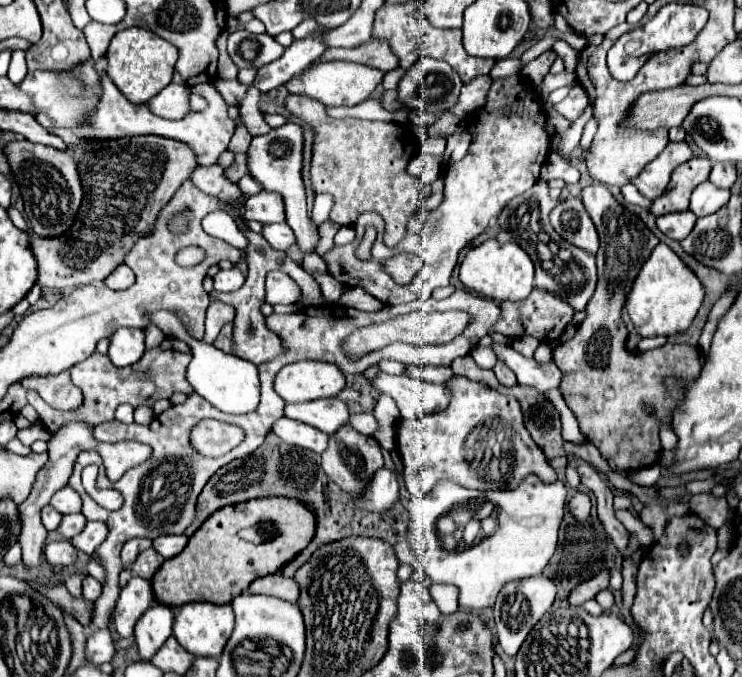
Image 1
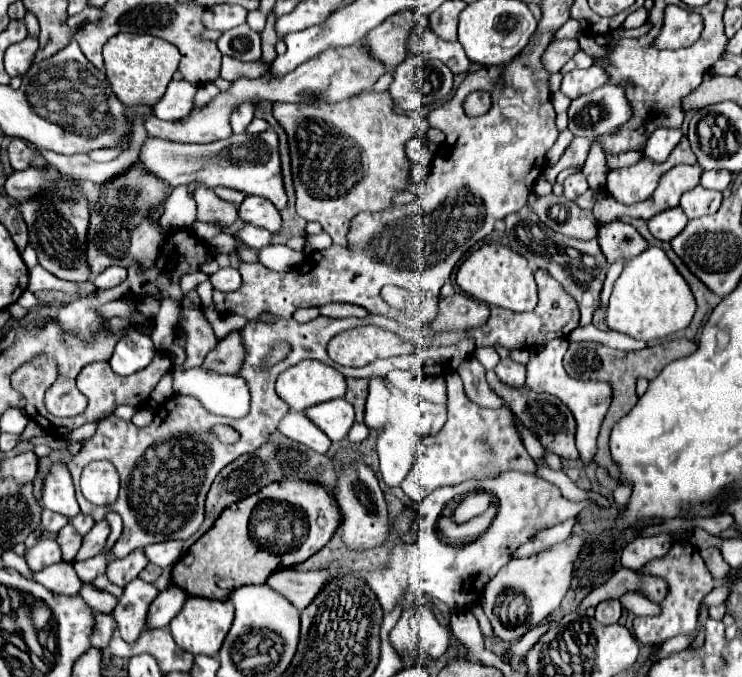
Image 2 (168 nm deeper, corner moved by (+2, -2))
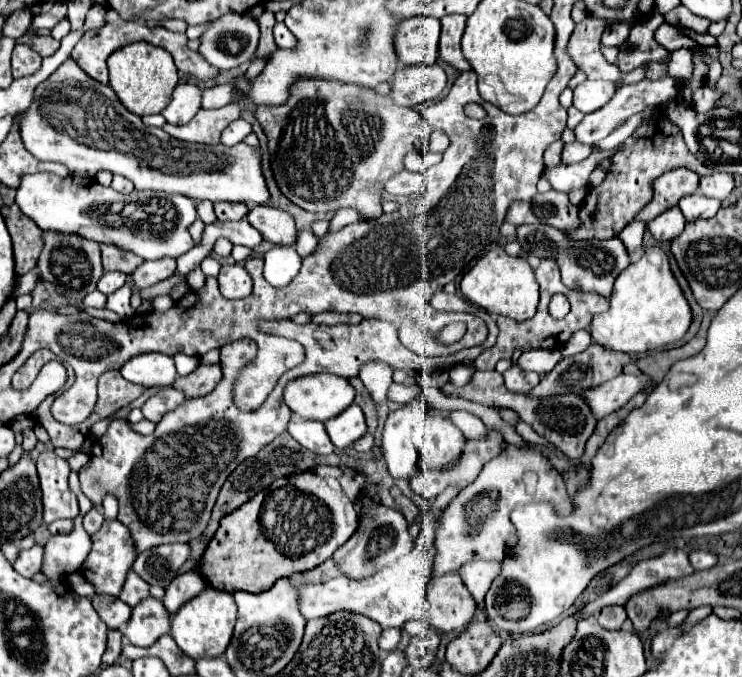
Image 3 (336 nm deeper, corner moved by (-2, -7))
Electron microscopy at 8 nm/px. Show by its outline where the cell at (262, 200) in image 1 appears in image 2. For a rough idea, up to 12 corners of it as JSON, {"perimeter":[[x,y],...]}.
{"perimeter":[[246,196],[238,208],[244,222],[278,232],[280,212],[270,200]]}

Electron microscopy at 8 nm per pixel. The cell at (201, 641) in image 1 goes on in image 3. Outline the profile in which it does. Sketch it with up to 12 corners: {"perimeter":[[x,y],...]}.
{"perimeter":[[206,587],[172,615],[192,659],[218,657],[236,623],[228,591]]}

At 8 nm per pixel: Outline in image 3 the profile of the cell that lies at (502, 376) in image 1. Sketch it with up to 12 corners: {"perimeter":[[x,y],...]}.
{"perimeter":[[512,365],[504,383],[512,393],[530,393],[540,381],[538,373]]}

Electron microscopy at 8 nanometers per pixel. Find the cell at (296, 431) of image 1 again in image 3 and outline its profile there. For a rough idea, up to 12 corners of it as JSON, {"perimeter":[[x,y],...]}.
{"perimeter":[[292,419],[288,433],[308,451],[330,455],[336,447],[320,421]]}

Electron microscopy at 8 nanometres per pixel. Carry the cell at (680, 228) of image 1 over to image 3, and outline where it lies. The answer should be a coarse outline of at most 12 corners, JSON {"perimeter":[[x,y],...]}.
{"perimeter":[[678,207],[648,223],[652,237],[672,241],[686,225]]}

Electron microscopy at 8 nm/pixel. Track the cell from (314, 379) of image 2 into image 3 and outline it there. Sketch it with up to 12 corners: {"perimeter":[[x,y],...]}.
{"perimeter":[[338,375],[288,383],[284,401],[302,419],[328,421],[352,405]]}

